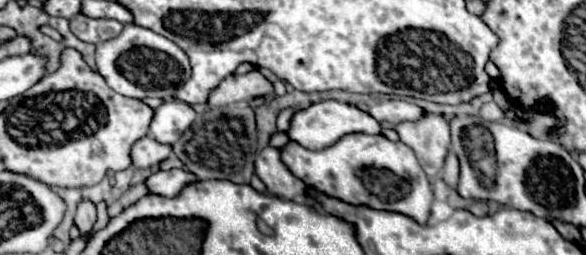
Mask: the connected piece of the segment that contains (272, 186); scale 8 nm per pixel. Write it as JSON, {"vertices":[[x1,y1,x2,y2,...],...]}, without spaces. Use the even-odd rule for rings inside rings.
{"vertices":[[264,147,254,163,254,173,264,181,268,193,294,199,294,195,306,195,306,185,292,175,292,171,282,163,280,149]]}

